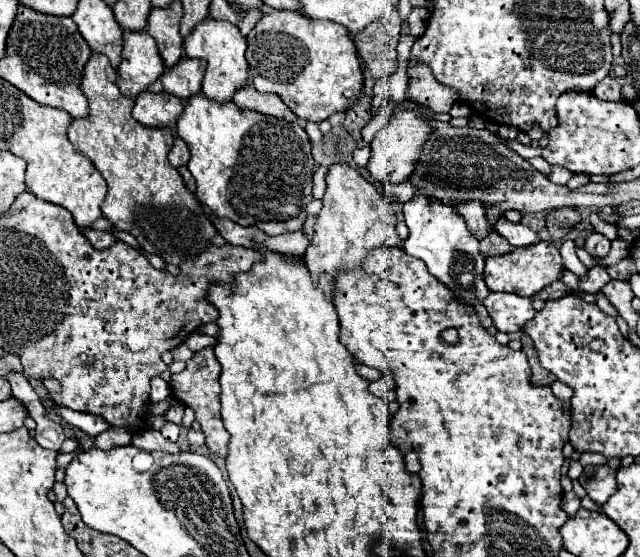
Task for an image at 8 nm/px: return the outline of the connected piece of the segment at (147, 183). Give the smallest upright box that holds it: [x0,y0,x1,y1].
[69,55,217,267]

